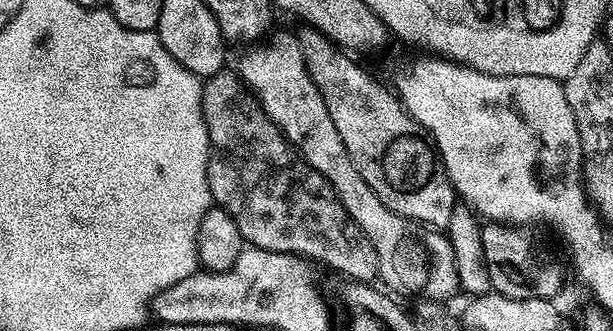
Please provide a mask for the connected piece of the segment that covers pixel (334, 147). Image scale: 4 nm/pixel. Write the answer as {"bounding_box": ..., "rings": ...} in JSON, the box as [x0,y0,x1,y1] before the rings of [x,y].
{"bounding_box":[238,29,460,300],"rings":[[[273,29],[263,40],[249,45],[248,50],[240,58],[240,70],[238,77],[257,98],[260,99],[260,107],[267,112],[270,120],[284,133],[286,140],[296,147],[301,158],[320,173],[321,176],[330,183],[342,208],[362,228],[362,232],[374,244],[374,252],[378,256],[379,281],[383,283],[389,291],[405,290],[408,294],[421,294],[424,300],[436,300],[432,298],[448,298],[452,293],[457,293],[460,281],[456,271],[454,248],[447,233],[436,228],[422,228],[419,222],[412,222],[408,218],[398,216],[398,212],[390,212],[382,200],[358,176],[358,168],[354,168],[354,160],[350,160],[350,152],[346,152],[346,144],[342,144],[342,136],[338,136],[338,128],[334,128],[334,120],[330,120],[326,100],[322,98],[322,92],[316,87],[308,68],[304,63],[300,39],[295,33],[288,30]]]}

